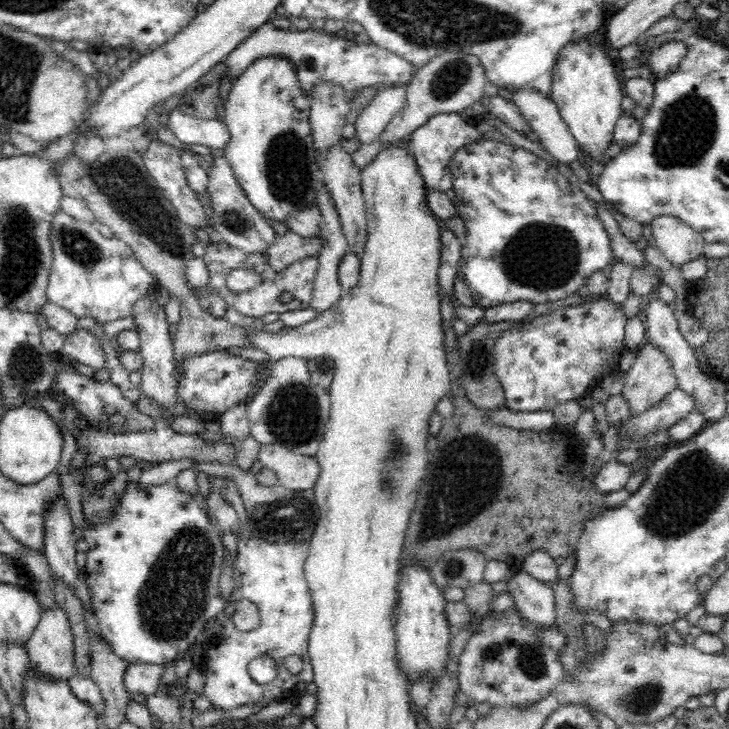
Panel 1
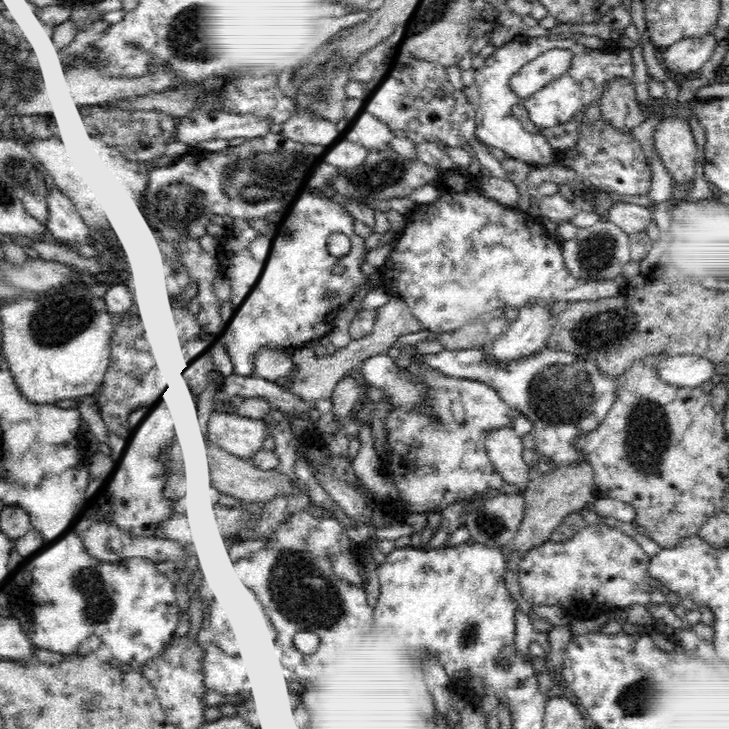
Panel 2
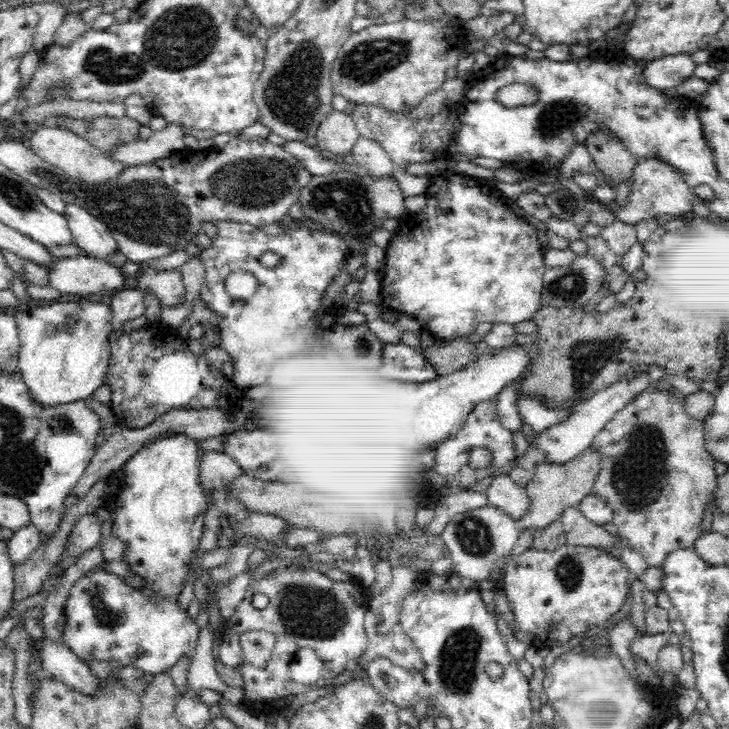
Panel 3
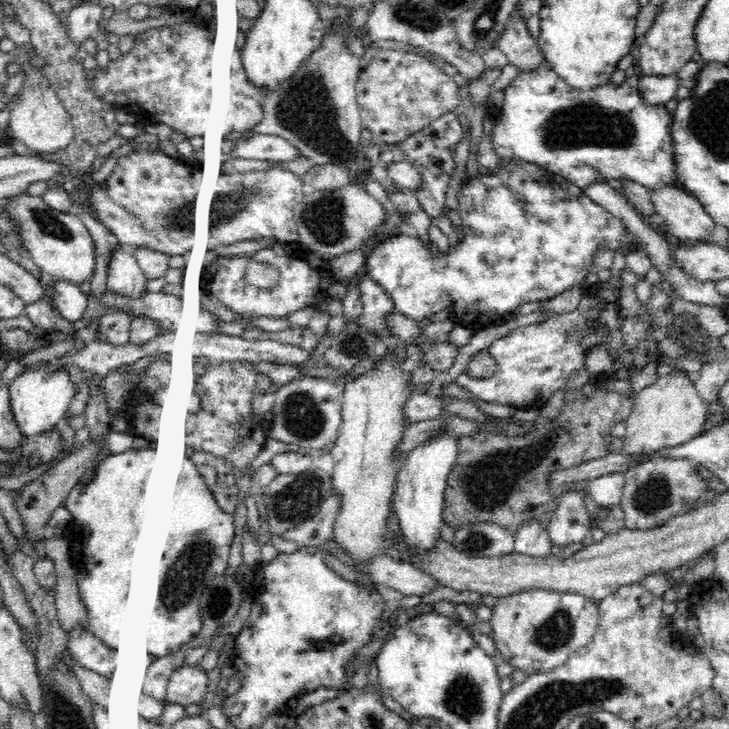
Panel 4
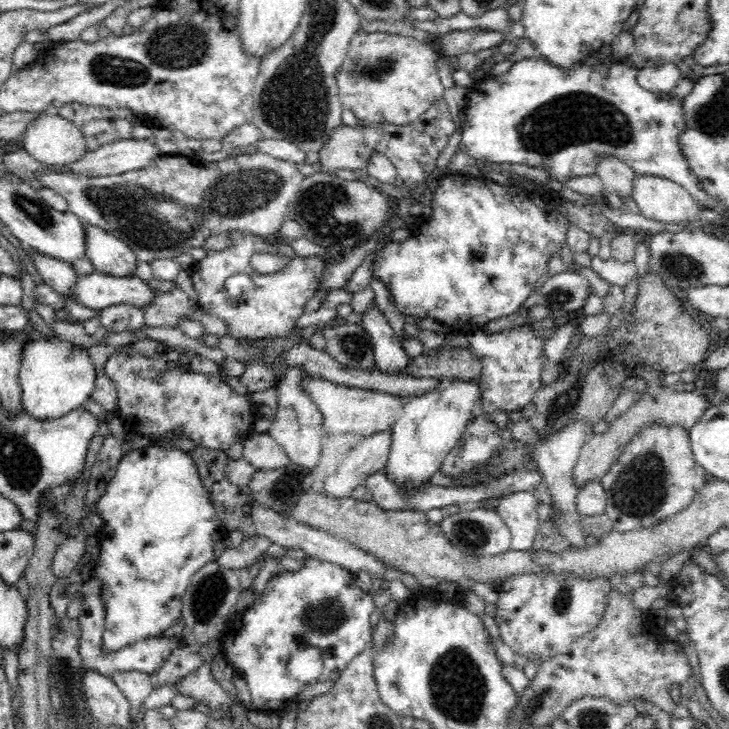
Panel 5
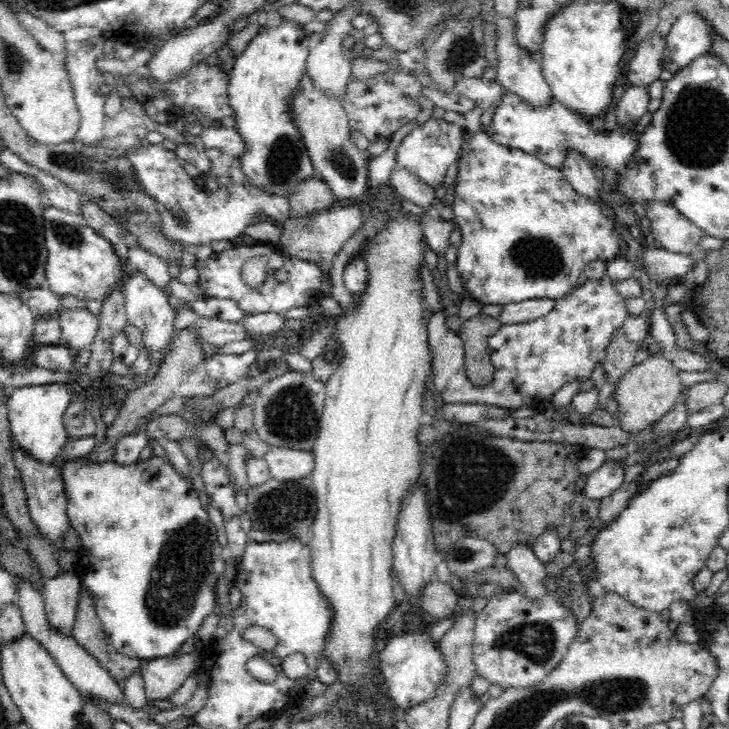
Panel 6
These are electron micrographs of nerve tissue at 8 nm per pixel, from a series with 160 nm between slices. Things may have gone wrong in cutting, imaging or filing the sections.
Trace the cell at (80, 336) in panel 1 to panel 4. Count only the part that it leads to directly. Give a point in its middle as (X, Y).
(72, 304)

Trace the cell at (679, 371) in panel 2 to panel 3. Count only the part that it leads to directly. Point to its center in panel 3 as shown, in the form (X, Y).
(562, 443)

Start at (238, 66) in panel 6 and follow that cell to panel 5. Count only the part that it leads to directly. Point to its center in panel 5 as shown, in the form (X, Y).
(273, 0)

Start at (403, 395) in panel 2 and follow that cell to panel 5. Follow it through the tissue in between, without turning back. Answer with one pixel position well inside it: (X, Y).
(429, 427)

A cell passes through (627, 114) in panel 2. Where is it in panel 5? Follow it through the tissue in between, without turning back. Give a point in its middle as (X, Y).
(618, 178)

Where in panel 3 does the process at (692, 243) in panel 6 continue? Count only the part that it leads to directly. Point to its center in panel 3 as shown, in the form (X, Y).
(657, 191)

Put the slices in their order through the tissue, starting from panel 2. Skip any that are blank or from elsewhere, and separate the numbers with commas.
2, 3, 5, 4, 6, 1

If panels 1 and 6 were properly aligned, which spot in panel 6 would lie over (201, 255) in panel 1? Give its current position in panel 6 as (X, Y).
(201, 255)

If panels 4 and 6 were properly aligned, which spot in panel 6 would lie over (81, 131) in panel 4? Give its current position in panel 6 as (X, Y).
(85, 131)

